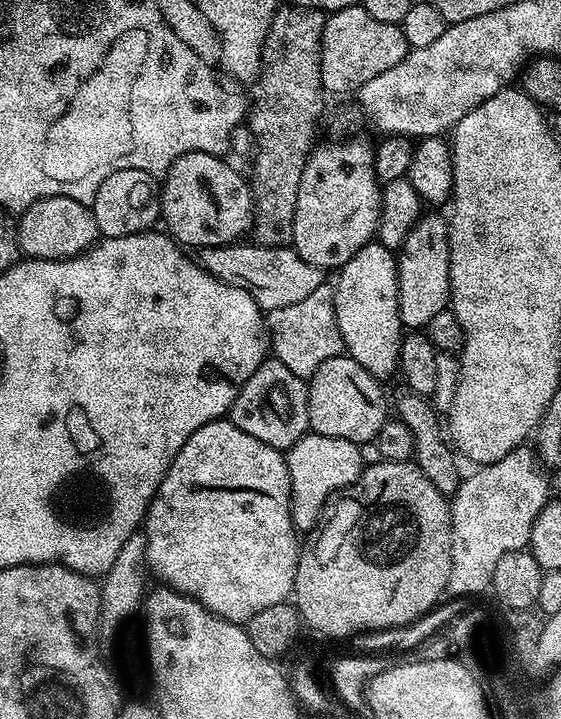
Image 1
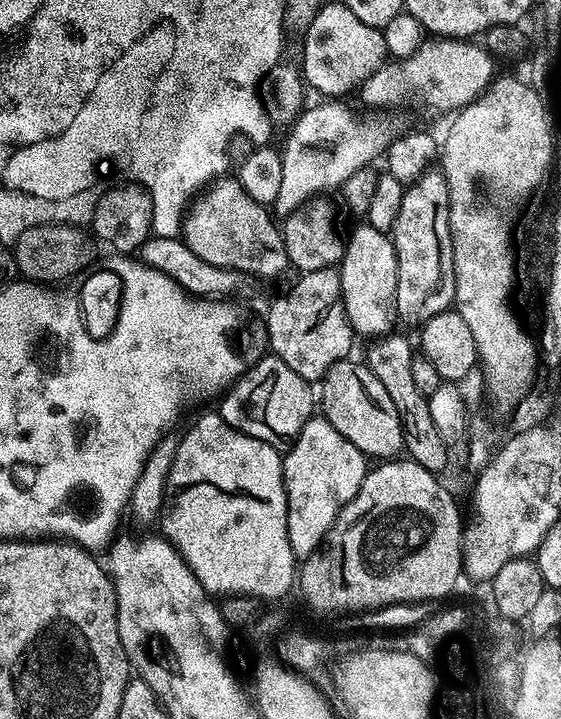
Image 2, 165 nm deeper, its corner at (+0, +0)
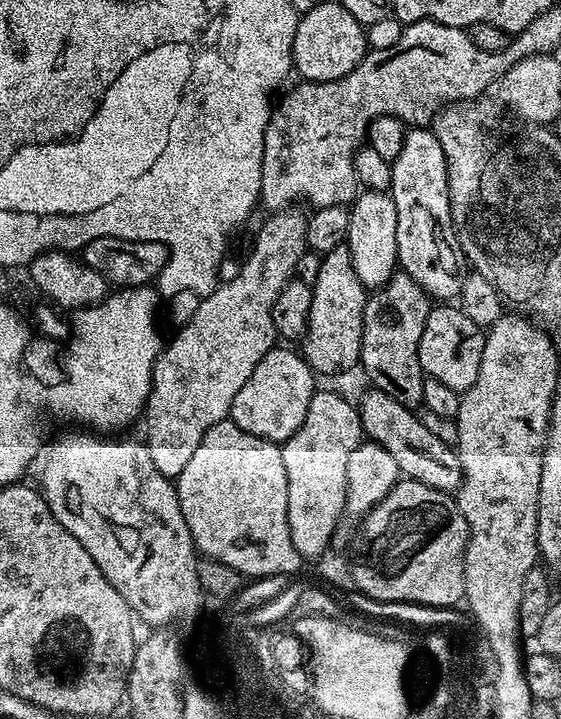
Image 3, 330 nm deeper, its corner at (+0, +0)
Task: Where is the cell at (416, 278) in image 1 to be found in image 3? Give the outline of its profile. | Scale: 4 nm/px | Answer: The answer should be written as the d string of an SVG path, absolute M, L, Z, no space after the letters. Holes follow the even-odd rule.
M412 126L404 133L404 145L392 165L390 195L398 210L398 254L403 275L414 278L433 301L448 302L459 297L461 257L451 239L444 237L440 223L449 219L446 155L435 133L424 126Z

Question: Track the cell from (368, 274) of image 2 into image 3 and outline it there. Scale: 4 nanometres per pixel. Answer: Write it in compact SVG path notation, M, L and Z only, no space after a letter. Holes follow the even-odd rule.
M361 191L350 205L348 213L348 239L346 247L354 262L354 271L365 289L375 290L397 275L398 210L388 192Z

